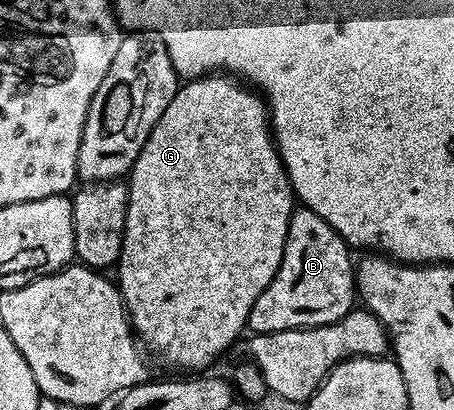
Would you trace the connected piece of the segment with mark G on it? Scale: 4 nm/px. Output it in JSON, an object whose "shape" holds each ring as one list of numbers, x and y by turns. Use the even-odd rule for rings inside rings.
{"shape":[[208,75,184,80,177,95,173,95,169,107,165,107,161,119,157,119,151,129,141,155,137,155,135,165,131,168,126,187,127,210,117,266,117,284,127,308,127,315,131,319,131,328,148,350,151,348,153,352,163,356,165,364,172,365,175,369,191,369,187,371,206,370,203,369,206,365,213,364,242,333,245,333,253,303,257,303,265,287,269,287,269,283,277,275,287,242,289,219,297,205,287,178,287,168,283,166,283,160,279,157,279,146,275,144,266,100,254,88,248,87,242,80,231,75]]}

